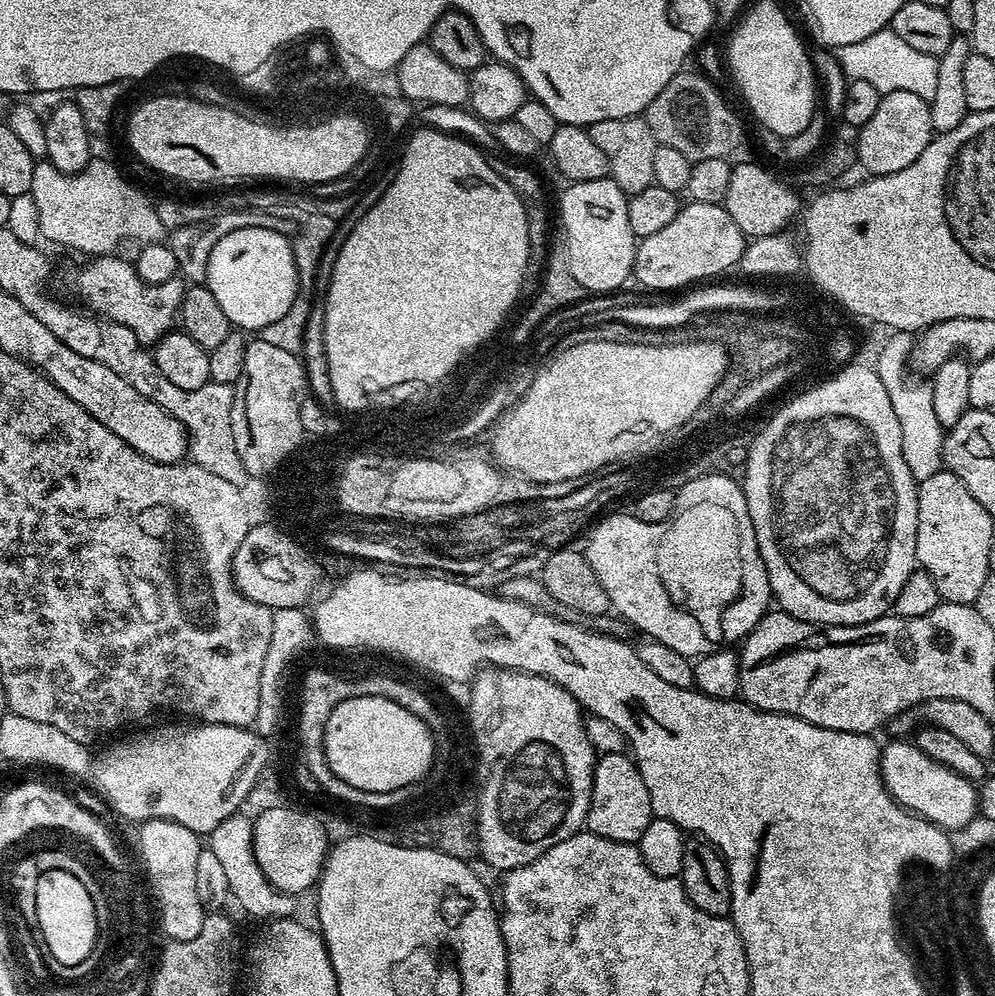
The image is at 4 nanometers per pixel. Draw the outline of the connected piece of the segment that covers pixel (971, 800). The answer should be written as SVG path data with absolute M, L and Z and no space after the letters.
M892 740L888 745L885 743L880 754L880 777L884 779L888 793L904 808L939 828L951 830L964 827L978 816L977 785L971 780L962 778L962 774L934 762L934 758L926 758L926 754L922 754L922 750L915 742L908 741L907 744L904 740Z

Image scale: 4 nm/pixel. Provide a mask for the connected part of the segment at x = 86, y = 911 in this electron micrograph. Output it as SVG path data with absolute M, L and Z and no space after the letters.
M50 869L41 871L38 878L37 906L40 907L40 924L43 927L46 946L49 947L50 954L66 966L74 966L82 962L95 946L97 938L95 907L92 905L90 894L87 893L85 881L79 880L76 875L75 871Z

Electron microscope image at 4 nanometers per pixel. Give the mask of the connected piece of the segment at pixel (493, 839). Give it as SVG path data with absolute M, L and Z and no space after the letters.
M487 672L477 680L475 696L473 696L473 723L476 725L476 737L480 743L480 753L483 763L480 764L480 776L483 776L483 846L484 854L479 858L485 865L492 868L511 870L529 864L534 858L541 856L550 846L558 846L566 838L585 827L588 819L588 807L592 797L592 779L596 769L598 753L593 748L586 734L585 713L580 703L562 686L553 680L541 676L515 676L508 672Z

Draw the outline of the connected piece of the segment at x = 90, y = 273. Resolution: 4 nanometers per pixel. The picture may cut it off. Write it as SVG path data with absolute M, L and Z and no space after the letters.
M119 254L97 255L89 259L76 272L76 292L89 313L125 324L146 346L155 346L167 332L177 327L180 303L185 285L172 279L158 285L143 281L131 259L123 260Z

